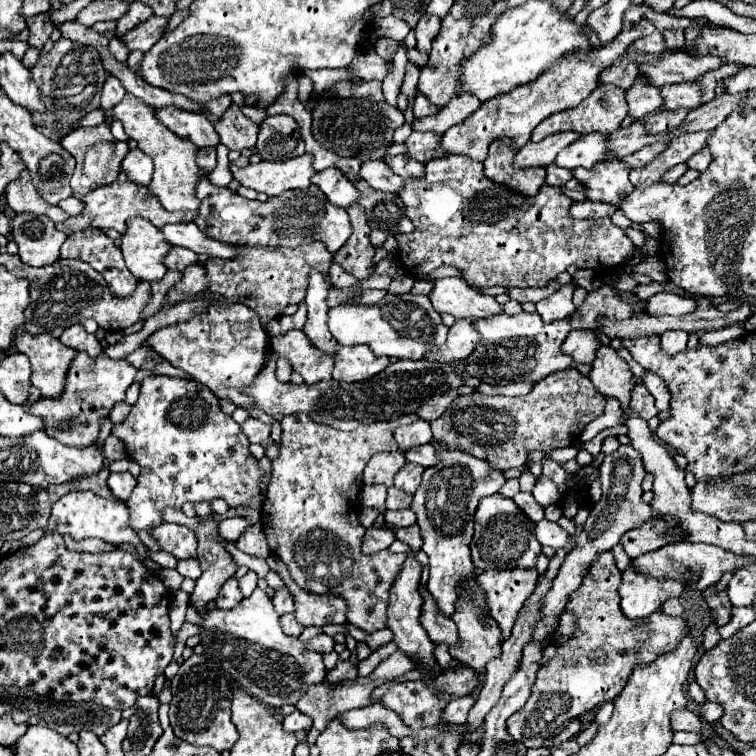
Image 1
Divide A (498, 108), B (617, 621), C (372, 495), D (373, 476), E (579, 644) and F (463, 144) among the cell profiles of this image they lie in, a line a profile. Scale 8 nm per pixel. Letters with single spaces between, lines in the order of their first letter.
A F
B E
C
D

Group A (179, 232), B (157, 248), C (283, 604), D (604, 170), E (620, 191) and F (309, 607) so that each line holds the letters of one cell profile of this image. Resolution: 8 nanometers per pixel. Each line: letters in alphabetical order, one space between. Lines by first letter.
A
B
C
D E
F

